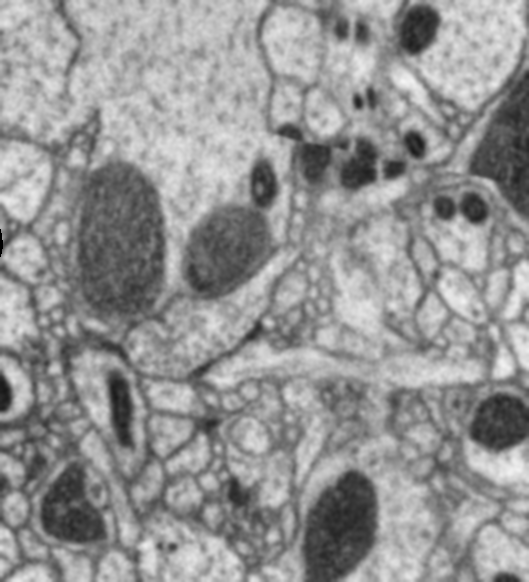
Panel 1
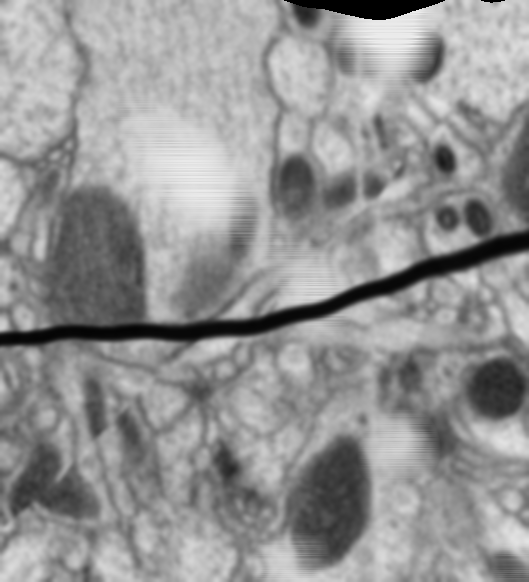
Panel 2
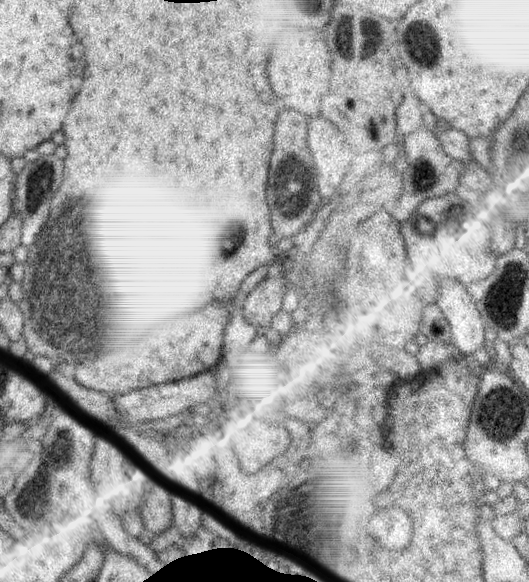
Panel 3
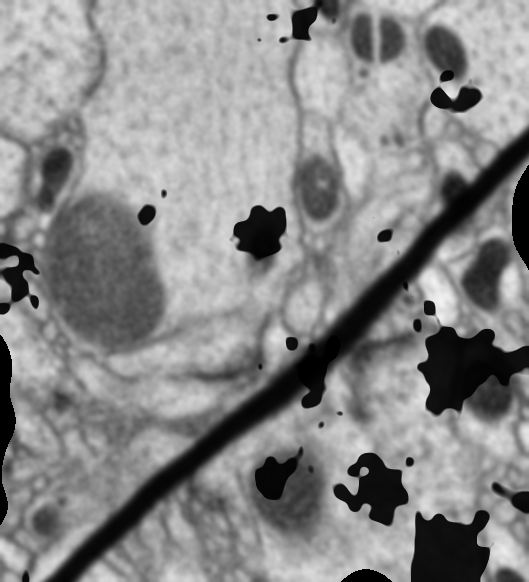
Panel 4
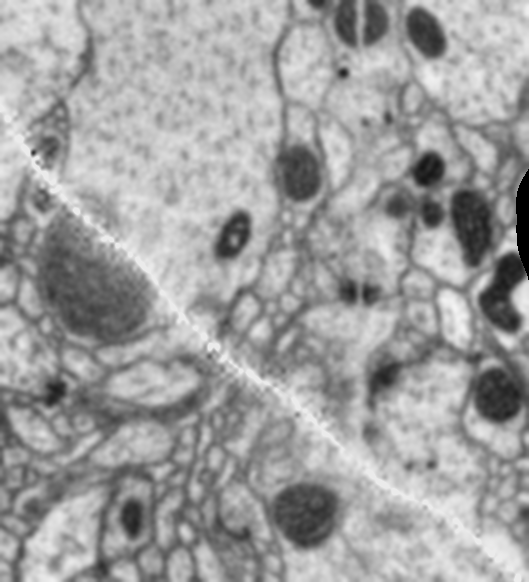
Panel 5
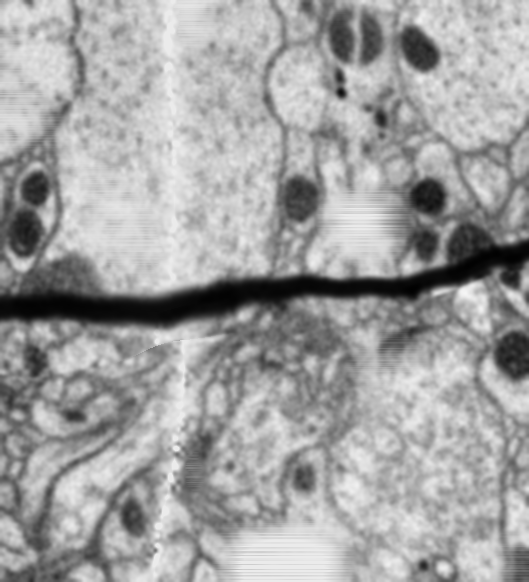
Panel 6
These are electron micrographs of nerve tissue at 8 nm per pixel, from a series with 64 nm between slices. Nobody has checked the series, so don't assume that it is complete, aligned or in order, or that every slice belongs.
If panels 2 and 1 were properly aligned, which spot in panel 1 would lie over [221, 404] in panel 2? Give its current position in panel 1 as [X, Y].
[229, 434]

